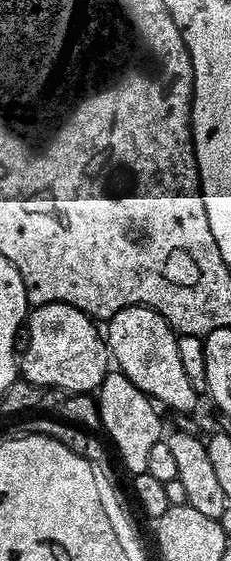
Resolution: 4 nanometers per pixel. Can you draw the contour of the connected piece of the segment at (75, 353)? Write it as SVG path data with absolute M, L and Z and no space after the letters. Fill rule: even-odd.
M53 303L38 305L29 324L32 324L31 337L17 364L22 379L44 390L63 388L59 390L64 393L94 393L109 371L107 341L104 333L95 329L96 321L72 304Z

